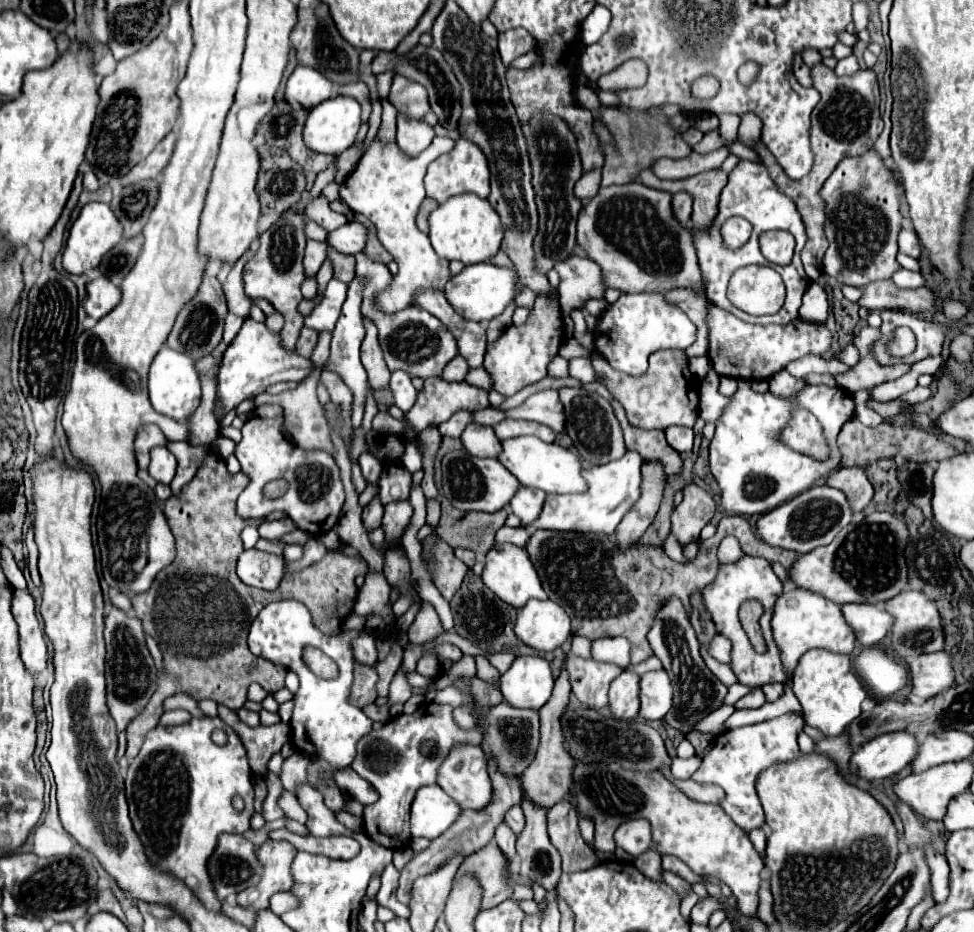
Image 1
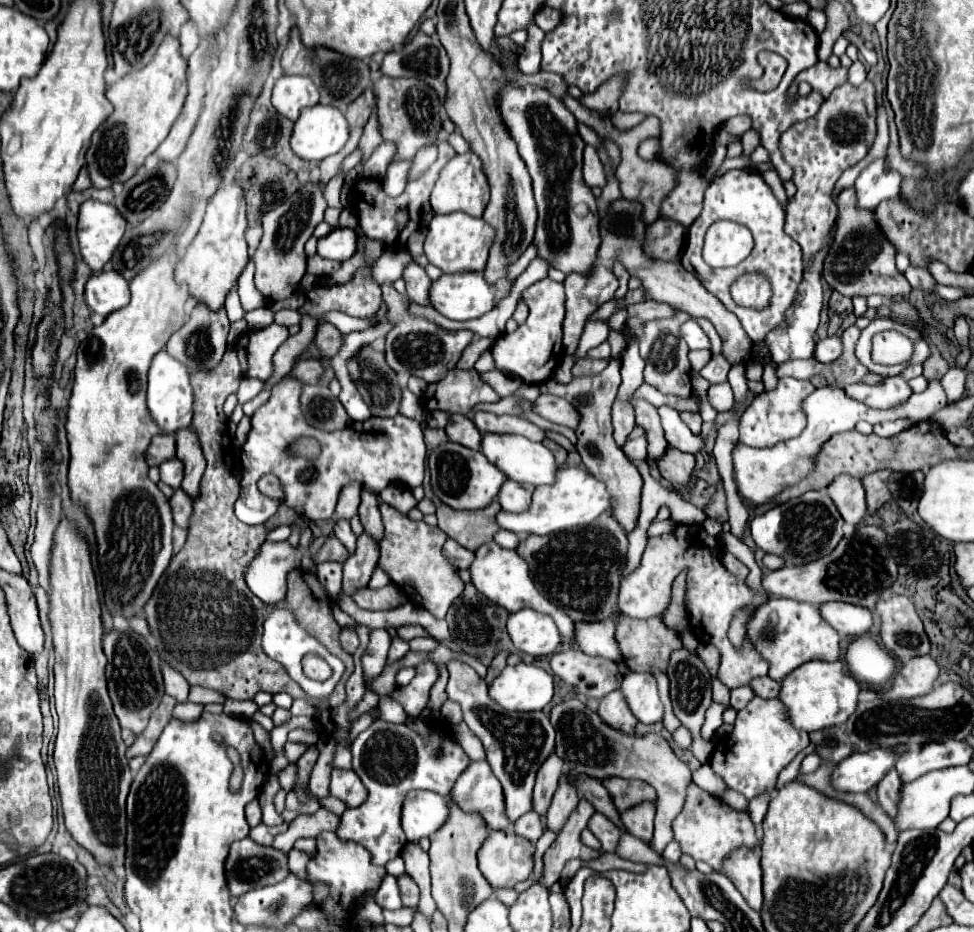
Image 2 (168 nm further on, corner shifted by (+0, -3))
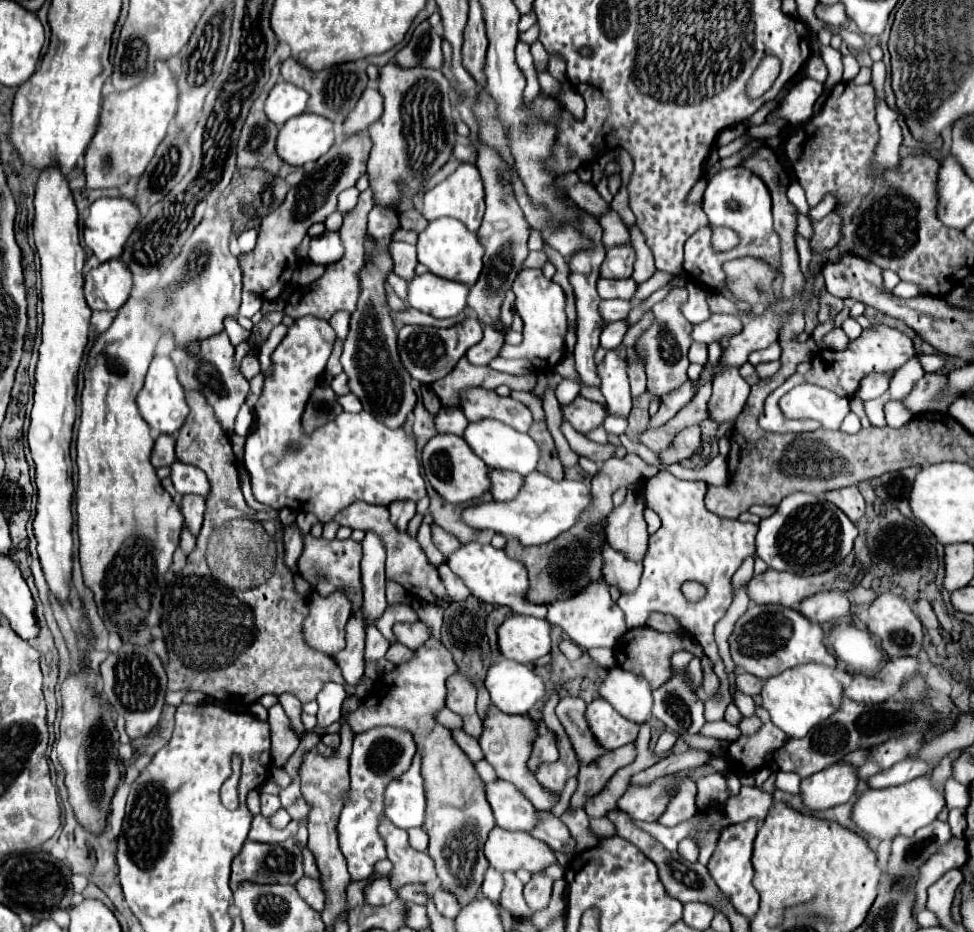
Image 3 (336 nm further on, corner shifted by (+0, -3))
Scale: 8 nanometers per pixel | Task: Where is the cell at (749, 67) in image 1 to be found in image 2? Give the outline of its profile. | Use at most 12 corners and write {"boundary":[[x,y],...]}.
{"boundary":[[762,51],[758,63],[764,75],[752,87],[772,91],[780,83],[786,61],[780,55]]}

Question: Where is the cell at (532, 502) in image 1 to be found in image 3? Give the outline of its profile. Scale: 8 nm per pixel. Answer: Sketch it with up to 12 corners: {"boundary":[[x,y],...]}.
{"boundary":[[490,471],[490,493],[510,501],[522,487],[514,471]]}

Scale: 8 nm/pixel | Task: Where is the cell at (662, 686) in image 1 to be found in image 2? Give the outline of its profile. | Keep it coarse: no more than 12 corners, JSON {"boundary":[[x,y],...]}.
{"boundary":[[628,673],[622,693],[642,723],[664,717],[650,673]]}

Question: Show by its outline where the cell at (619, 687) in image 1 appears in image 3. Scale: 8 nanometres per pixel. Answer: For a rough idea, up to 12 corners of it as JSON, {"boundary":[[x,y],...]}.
{"boundary":[[604,699],[586,707],[586,723],[602,749],[636,741],[638,725]]}

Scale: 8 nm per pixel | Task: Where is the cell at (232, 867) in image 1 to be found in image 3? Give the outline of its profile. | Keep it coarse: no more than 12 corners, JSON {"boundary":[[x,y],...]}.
{"boundary":[[306,819],[294,837],[246,841],[232,861],[230,887],[242,881],[296,885]]}

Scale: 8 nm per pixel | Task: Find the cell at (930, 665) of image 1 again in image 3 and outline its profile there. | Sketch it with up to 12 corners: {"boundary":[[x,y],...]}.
{"boundary":[[914,657],[892,659],[874,677],[854,675],[844,697],[882,703],[918,671]]}

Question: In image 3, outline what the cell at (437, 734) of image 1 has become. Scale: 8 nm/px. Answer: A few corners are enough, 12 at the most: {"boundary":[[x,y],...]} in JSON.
{"boundary":[[408,731],[354,737],[336,831],[352,881],[386,857],[384,789],[416,753]]}

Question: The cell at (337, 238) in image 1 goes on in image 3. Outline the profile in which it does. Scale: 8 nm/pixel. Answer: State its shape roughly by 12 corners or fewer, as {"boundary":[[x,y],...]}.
{"boundary":[[338,233],[310,241],[308,257],[316,265],[330,265],[342,257]]}

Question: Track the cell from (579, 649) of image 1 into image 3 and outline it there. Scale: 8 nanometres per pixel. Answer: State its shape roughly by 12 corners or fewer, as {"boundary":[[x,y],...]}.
{"boundary":[[472,541],[446,563],[478,601],[546,617],[526,599],[526,569]]}

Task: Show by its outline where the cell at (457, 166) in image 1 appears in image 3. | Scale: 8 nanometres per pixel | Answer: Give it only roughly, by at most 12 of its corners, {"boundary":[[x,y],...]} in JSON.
{"boundary":[[462,163],[426,191],[428,221],[454,217],[470,231],[484,215],[476,165]]}

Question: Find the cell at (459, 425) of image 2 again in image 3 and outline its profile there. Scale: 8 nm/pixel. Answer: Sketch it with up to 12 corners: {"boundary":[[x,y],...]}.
{"boundary":[[442,407],[434,415],[438,433],[462,435],[468,425],[460,407]]}

